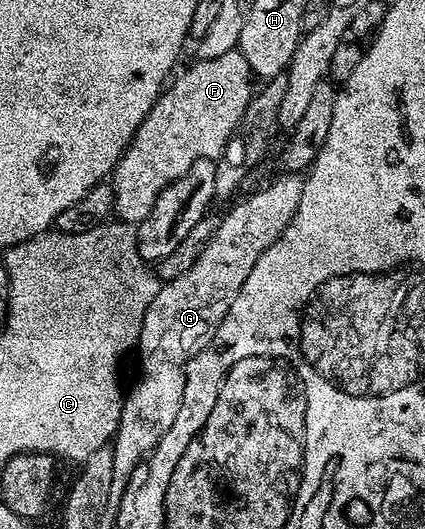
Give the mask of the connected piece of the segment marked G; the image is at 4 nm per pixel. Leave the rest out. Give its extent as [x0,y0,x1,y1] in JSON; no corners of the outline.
[111,173,305,497]

